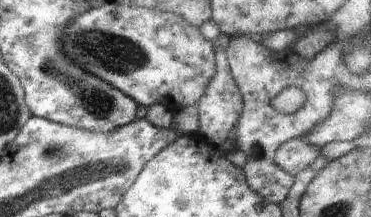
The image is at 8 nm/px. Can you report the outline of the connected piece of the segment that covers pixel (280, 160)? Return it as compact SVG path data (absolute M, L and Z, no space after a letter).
M291 138L276 149L273 159L279 168L295 177L317 159L320 149L307 138Z

